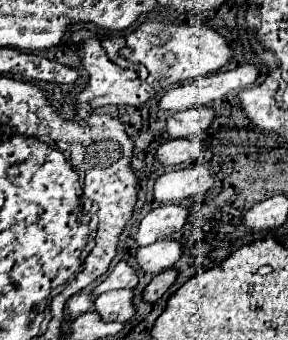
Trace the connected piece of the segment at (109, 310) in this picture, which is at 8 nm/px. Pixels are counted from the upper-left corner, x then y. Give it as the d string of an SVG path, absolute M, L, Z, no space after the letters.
M122 289L122 291L102 293L94 301L94 309L102 317L102 321L120 321L120 323L126 323L134 315L132 291L130 289Z

